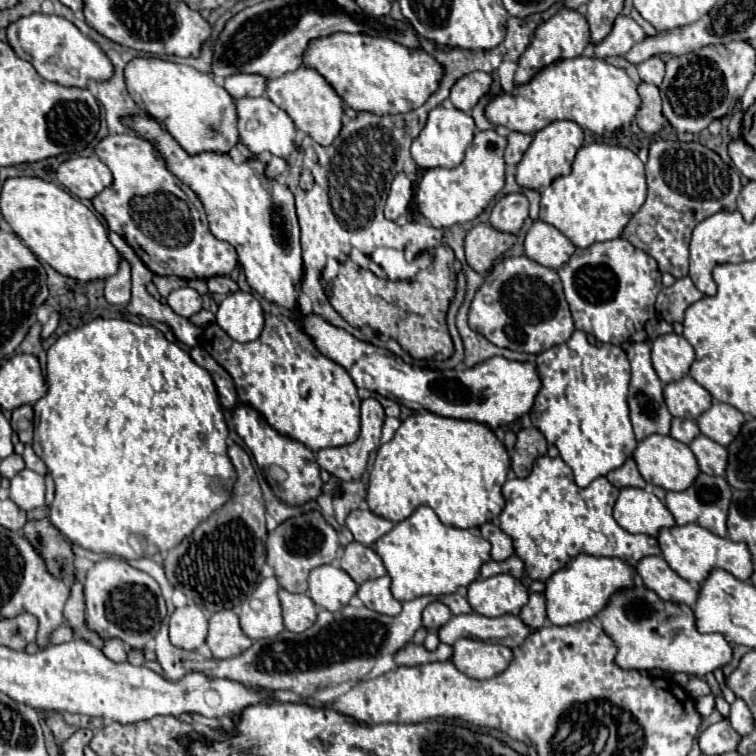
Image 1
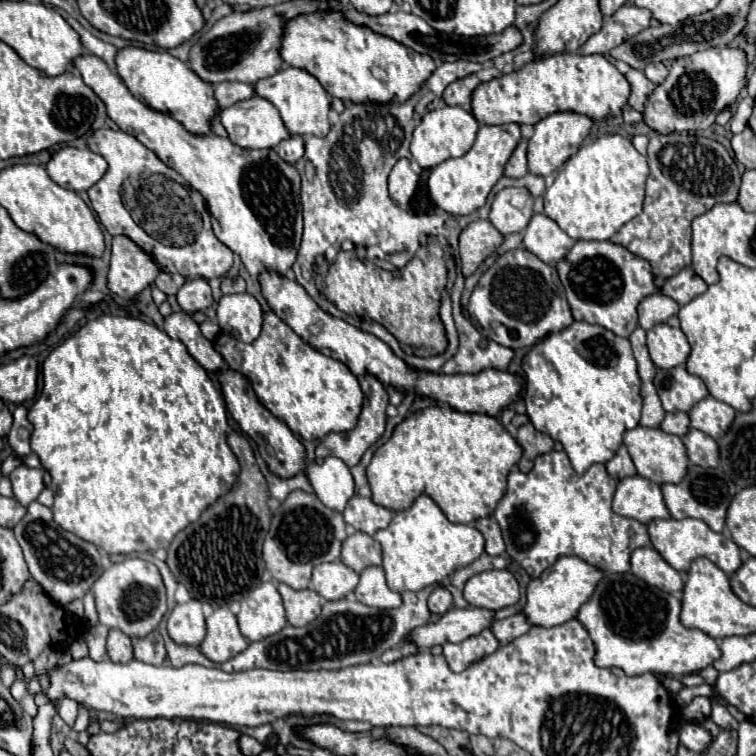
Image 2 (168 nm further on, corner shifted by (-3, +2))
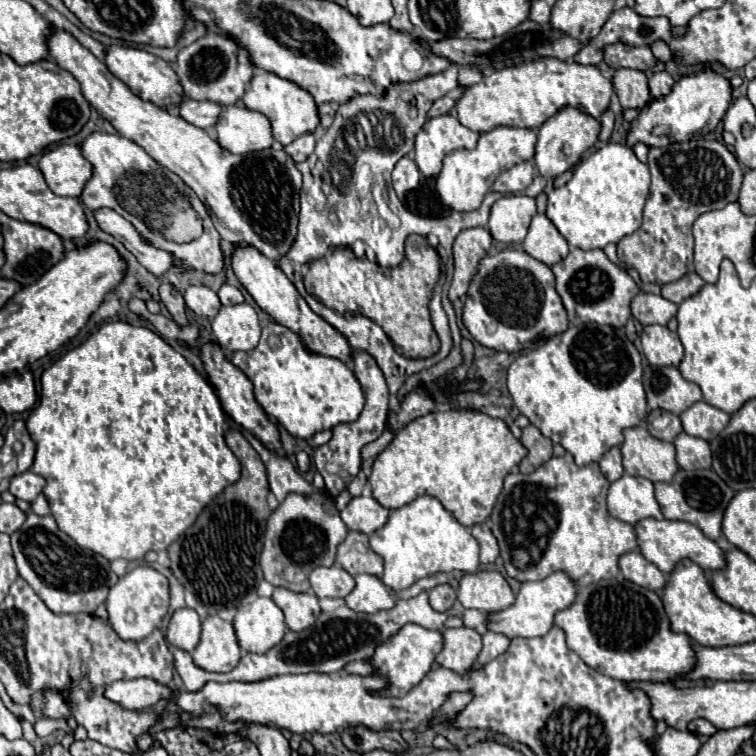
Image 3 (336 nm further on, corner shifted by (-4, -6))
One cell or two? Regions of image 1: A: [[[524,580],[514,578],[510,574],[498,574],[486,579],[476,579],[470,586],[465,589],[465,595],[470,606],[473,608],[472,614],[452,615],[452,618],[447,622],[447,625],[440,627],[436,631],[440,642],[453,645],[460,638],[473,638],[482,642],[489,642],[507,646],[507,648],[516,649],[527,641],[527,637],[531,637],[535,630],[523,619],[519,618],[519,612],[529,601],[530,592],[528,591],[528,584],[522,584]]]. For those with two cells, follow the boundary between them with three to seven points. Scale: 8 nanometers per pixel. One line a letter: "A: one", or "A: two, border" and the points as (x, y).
A: two, border (472, 611), (489, 617), (496, 617), (505, 613), (518, 615)

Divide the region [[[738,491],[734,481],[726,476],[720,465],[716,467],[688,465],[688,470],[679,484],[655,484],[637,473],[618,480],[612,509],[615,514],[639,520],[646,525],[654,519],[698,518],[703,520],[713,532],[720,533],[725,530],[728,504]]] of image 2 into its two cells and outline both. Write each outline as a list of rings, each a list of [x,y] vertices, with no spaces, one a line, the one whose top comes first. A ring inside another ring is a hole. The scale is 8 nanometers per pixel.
[[[688,465],[688,470],[679,484],[666,483],[660,485],[660,488],[671,518],[675,520],[698,518],[717,533],[725,530],[728,504],[739,491],[736,489],[734,481],[726,476],[726,472],[723,472],[720,465],[716,467]]]
[[[637,473],[618,480],[612,509],[615,514],[639,520],[646,525],[654,519],[670,518],[660,484]]]

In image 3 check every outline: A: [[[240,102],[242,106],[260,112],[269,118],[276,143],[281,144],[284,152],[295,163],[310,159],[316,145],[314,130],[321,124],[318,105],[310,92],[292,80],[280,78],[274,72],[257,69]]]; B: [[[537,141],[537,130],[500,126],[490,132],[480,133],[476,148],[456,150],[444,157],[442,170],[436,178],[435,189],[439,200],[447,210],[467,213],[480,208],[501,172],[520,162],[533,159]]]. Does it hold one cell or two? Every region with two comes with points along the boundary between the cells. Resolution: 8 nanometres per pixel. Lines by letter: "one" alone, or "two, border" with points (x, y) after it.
A: two, border (313, 134), (311, 132), (305, 133), (282, 146)
B: one

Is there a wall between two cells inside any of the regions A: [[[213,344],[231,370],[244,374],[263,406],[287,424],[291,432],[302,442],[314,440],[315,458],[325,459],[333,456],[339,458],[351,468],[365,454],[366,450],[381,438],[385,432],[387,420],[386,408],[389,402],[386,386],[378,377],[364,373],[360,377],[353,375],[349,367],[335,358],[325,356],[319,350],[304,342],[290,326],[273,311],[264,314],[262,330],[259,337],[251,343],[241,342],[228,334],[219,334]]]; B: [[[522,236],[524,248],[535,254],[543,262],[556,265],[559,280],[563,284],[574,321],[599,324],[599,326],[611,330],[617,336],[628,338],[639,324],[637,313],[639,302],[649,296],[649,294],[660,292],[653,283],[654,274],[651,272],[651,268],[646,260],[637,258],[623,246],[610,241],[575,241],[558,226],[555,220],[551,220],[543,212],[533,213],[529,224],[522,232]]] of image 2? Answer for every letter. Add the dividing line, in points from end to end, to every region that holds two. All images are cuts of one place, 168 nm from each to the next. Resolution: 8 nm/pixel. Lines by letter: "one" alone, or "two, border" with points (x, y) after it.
A: two, border (358, 377), (363, 401), (356, 422), (346, 431), (329, 431), (316, 443)
B: two, border (575, 241), (564, 256), (555, 264)

